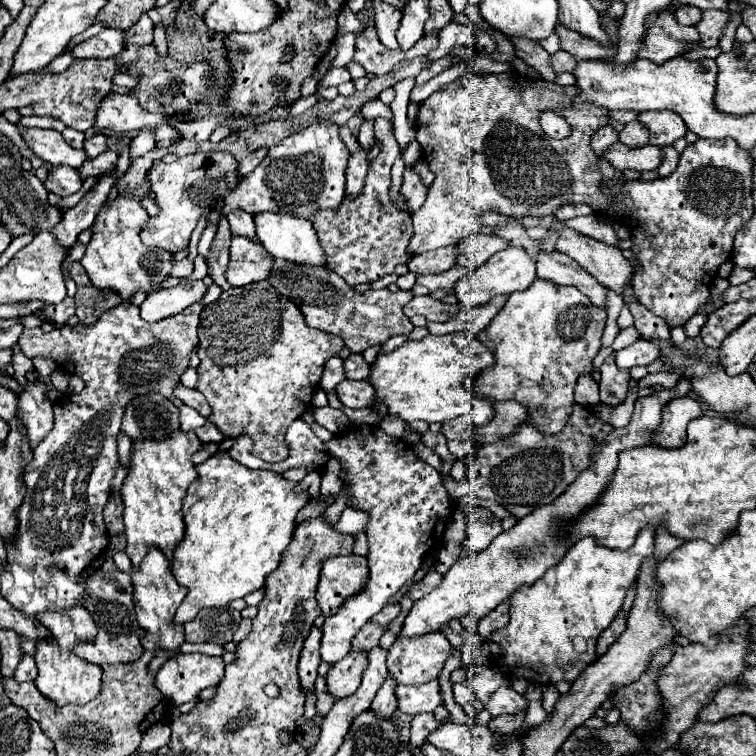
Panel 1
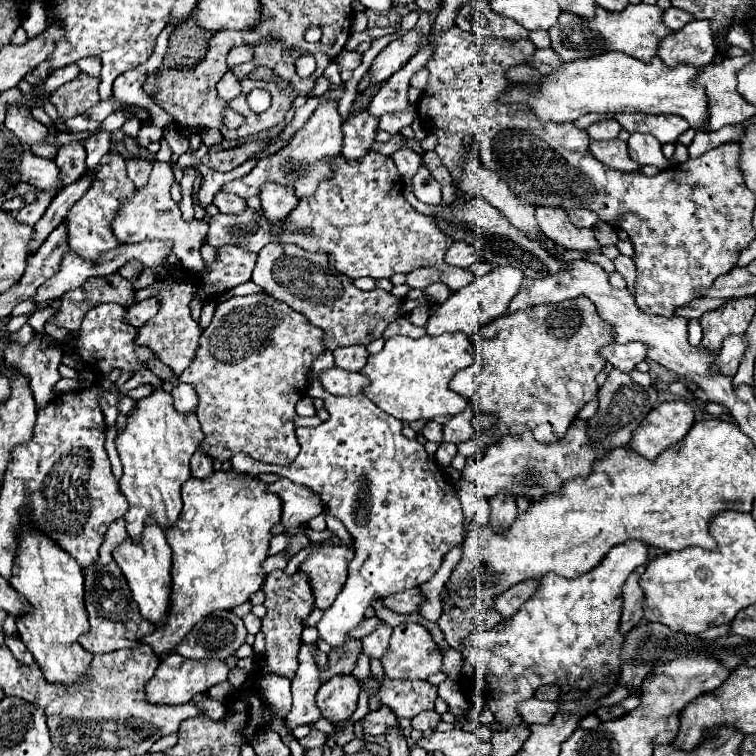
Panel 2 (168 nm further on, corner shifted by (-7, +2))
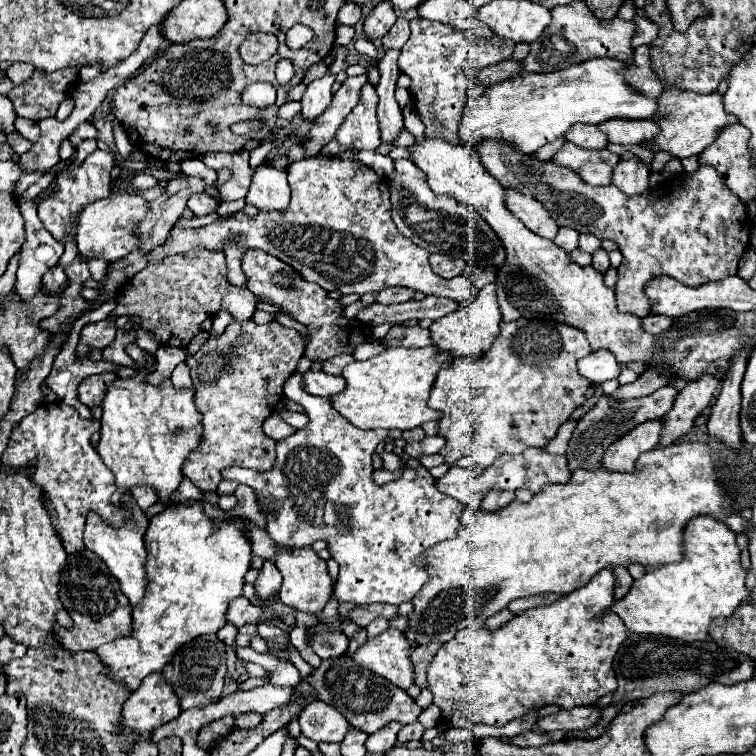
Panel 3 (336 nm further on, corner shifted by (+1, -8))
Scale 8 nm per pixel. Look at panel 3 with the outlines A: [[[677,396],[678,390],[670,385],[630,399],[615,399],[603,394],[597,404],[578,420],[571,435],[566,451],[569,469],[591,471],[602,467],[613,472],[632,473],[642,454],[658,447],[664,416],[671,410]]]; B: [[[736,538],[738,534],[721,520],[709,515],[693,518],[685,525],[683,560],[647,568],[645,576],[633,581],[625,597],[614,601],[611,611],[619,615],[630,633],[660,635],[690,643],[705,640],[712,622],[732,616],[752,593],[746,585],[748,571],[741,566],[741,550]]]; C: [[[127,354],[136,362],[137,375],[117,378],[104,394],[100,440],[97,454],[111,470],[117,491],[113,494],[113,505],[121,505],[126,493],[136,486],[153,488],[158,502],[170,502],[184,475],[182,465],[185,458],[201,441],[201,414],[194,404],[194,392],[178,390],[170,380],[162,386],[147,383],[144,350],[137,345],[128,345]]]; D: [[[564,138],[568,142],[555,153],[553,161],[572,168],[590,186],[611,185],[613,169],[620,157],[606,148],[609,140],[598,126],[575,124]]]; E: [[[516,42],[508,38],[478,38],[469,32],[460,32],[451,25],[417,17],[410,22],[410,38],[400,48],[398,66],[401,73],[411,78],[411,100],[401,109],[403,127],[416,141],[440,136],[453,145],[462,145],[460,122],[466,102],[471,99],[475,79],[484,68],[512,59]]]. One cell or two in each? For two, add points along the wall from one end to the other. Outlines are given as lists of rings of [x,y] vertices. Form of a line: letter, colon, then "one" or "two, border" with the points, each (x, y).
A: two, border (662, 420), (660, 418), (647, 419), (619, 437), (600, 459), (602, 466)
B: one
C: one
D: two, border (568, 141), (583, 148), (605, 148)
E: two, border (412, 98), (414, 99), (413, 105), (416, 113), (424, 126), (423, 134), (425, 136)

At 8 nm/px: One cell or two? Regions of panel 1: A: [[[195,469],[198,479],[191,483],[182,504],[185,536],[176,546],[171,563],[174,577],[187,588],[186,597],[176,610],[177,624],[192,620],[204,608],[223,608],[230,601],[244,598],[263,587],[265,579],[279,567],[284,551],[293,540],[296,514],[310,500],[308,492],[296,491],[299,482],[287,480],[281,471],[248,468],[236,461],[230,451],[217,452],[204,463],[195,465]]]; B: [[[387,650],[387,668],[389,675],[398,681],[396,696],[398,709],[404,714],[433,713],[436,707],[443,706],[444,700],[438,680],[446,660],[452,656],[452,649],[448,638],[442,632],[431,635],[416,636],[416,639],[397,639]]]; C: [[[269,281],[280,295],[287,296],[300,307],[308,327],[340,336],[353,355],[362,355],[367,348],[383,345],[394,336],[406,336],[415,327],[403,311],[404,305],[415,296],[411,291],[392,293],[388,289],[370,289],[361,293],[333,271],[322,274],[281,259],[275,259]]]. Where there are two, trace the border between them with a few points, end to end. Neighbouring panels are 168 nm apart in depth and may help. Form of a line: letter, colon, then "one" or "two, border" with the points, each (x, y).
A: one
B: two, border (437, 679), (429, 679), (423, 683), (416, 684), (399, 684)
C: one

